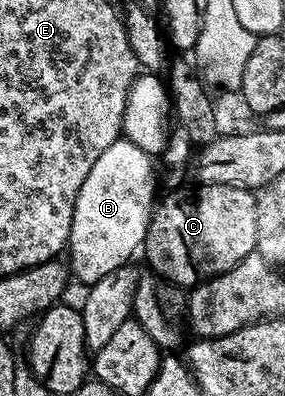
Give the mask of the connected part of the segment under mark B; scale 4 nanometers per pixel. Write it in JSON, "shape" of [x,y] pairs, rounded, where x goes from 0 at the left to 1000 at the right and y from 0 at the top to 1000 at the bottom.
{"shape":[[[428,348],[375,369],[375,379],[347,389],[333,419],[319,419],[319,439],[305,439],[291,472],[277,480],[277,500],[263,505],[263,540],[249,551],[249,591],[235,619],[235,674],[298,722],[326,720],[393,684],[449,669],[467,657],[463,646],[498,634],[523,563],[537,556],[537,530],[558,505],[537,414],[540,396]]]}

